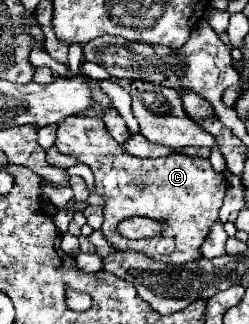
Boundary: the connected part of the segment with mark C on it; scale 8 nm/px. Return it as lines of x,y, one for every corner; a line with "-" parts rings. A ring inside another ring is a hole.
69,116
67,120
61,120
55,146
61,154
73,156
77,162
93,170
95,192
107,200
105,222
101,228
107,242
119,250
137,250
165,264
185,264
201,258
199,246
219,218
219,208
227,190
225,176
215,172
207,158
179,152
165,158
131,156
109,136
105,122
91,116
-
135,216
165,222
165,235
140,240
121,236
117,224

